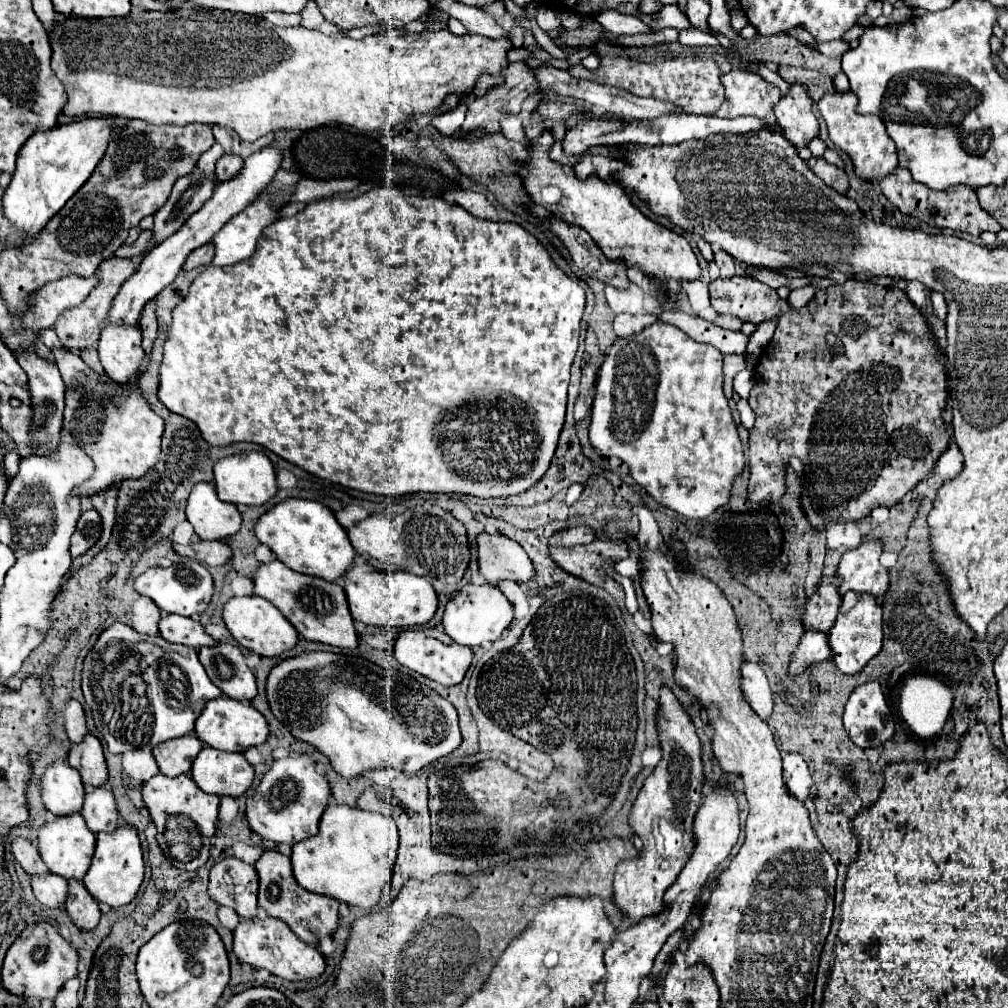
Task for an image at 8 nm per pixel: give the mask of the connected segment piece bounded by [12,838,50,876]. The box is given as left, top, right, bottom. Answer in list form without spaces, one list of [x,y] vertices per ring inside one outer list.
[[[16,838],[12,842],[12,852],[16,856],[16,860],[20,862],[20,866],[30,874],[30,876],[46,876],[50,874],[48,866],[42,862],[38,850],[24,838]]]

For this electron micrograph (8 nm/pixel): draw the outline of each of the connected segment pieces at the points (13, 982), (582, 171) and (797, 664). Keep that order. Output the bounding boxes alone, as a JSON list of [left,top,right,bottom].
[[2,922,78,1000],[576,152,596,180],[790,630,830,674]]

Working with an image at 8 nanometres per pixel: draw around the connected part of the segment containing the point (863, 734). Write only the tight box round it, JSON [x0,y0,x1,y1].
[844,682,894,748]

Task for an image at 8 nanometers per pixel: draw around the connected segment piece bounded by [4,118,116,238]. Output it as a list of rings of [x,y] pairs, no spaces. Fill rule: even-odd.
[[[86,118],[80,122],[54,126],[34,134],[18,154],[16,172],[4,192],[6,218],[26,236],[38,236],[48,220],[84,186],[98,162],[106,154],[114,132],[112,118]]]

